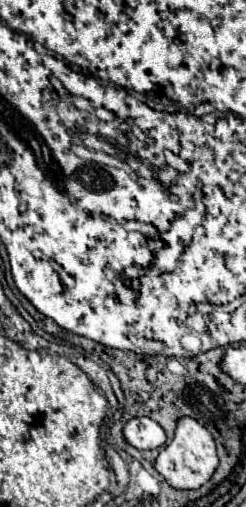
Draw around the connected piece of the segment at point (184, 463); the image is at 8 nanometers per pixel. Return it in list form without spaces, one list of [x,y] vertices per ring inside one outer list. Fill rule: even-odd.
[[[190,416],[178,418],[172,442],[164,450],[160,450],[160,454],[156,458],[156,470],[166,478],[166,482],[170,486],[182,488],[182,490],[192,490],[192,488],[200,488],[202,484],[206,484],[210,480],[210,476],[214,474],[216,466],[218,466],[216,446],[214,446],[214,438],[208,432],[208,428],[204,428],[198,420],[194,420]]]

